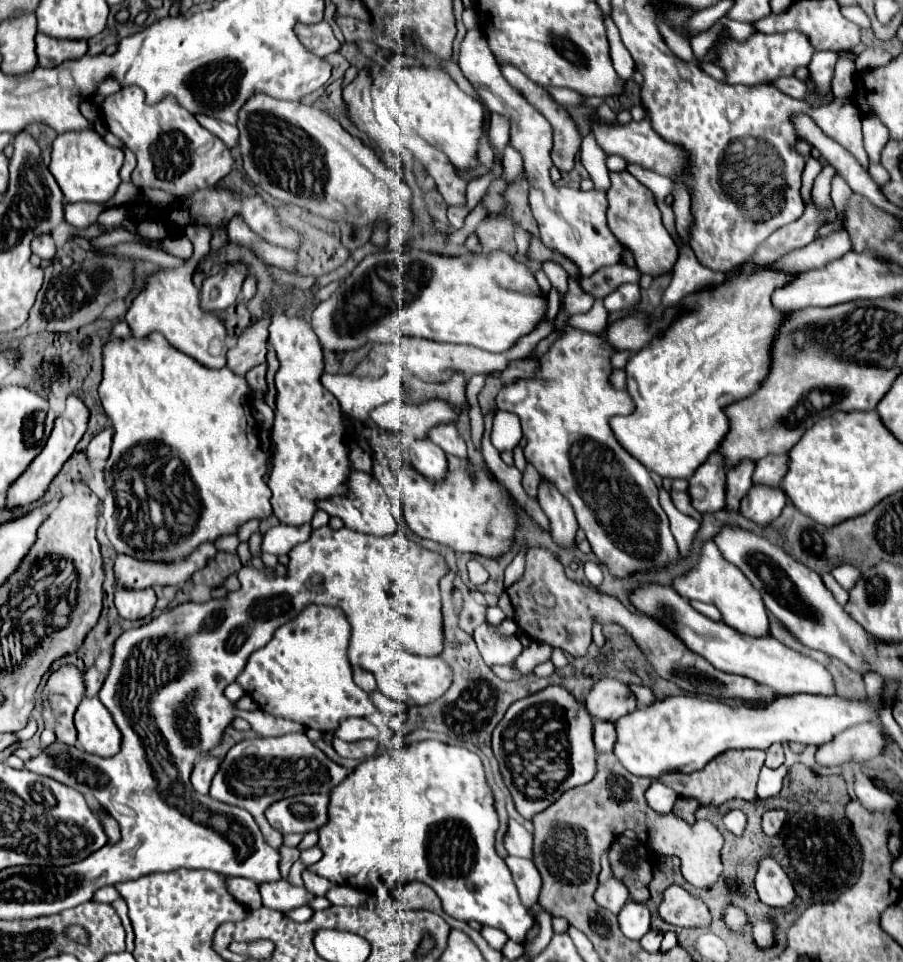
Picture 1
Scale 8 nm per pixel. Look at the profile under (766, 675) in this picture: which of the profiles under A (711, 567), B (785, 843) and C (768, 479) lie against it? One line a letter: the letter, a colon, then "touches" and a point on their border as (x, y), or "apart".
A: touches (742, 632)
B: apart
C: apart

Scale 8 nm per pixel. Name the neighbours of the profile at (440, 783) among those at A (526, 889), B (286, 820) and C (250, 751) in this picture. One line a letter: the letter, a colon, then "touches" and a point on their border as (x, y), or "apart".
A: touches (515, 884)
B: touches (327, 815)
C: touches (339, 782)

